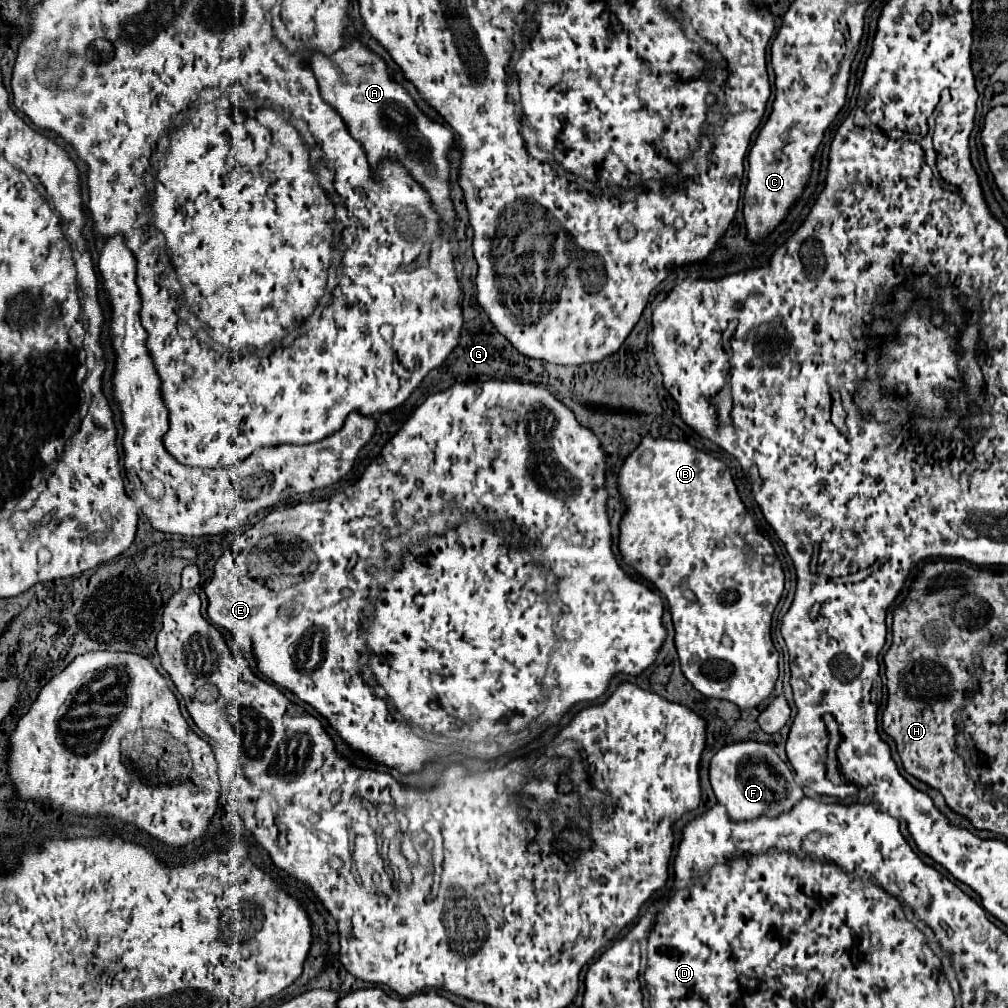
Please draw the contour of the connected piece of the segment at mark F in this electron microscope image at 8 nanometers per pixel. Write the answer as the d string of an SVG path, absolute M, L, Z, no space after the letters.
M747 740L723 746L711 758L709 776L717 802L727 808L727 816L733 822L749 822L759 816L777 818L803 798L803 790L795 784L791 768L765 742Z

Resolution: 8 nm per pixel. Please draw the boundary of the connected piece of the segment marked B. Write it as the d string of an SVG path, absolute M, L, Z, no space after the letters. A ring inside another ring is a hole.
M645 436L641 440L641 444L625 458L619 474L617 474L617 488L619 488L619 494L621 494L621 500L625 504L625 514L619 522L619 552L621 552L621 558L627 566L631 566L635 572L639 572L645 580L649 580L669 602L669 610L671 610L671 618L673 618L673 628L675 628L675 648L677 648L677 654L679 654L679 664L681 664L681 672L685 674L685 678L693 684L695 690L699 690L703 696L709 696L709 698L723 698L723 700L729 700L733 704L737 704L741 710L747 710L747 708L757 708L763 700L767 700L775 688L775 682L779 678L779 652L775 650L773 646L773 640L771 640L771 618L773 618L773 610L777 608L777 602L783 594L783 570L781 570L781 564L765 564L763 556L771 556L773 554L773 546L767 538L763 538L759 532L757 532L757 526L753 522L753 518L747 514L739 494L737 494L737 488L735 488L735 482L729 474L729 468L705 454L705 452L699 452L697 448L689 446L689 443L685 440L671 440L666 438L651 438L651 436ZM643 450L651 450L653 452L653 460L647 464L647 466L641 466L639 464L639 456Z

